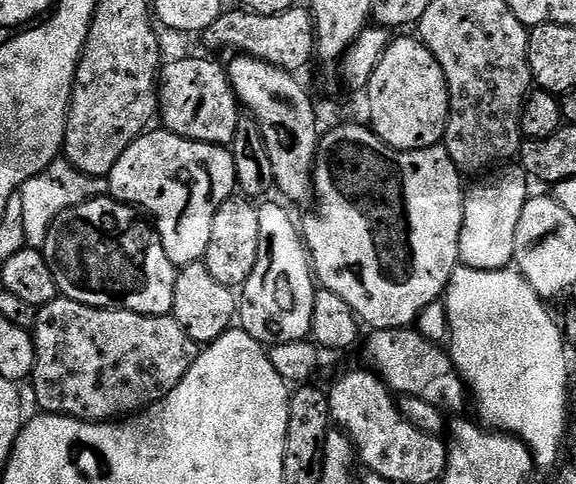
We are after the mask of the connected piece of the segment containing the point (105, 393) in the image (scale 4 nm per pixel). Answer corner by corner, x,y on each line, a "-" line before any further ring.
58,296
55,301
43,305
38,310
38,318
34,324
34,346
36,347
36,363
32,374
34,381
34,397
38,400
39,410
42,413
55,413
61,417
74,417
77,421
97,421
99,423
110,423
115,419
125,418
127,415
133,415
148,405
155,405
160,399
164,399
184,379
184,375
192,367
195,357
198,356
200,349
194,340
180,327
180,323
173,315
157,317
156,315
140,315
136,311
127,309
97,309
84,303
76,303
72,299
64,296

